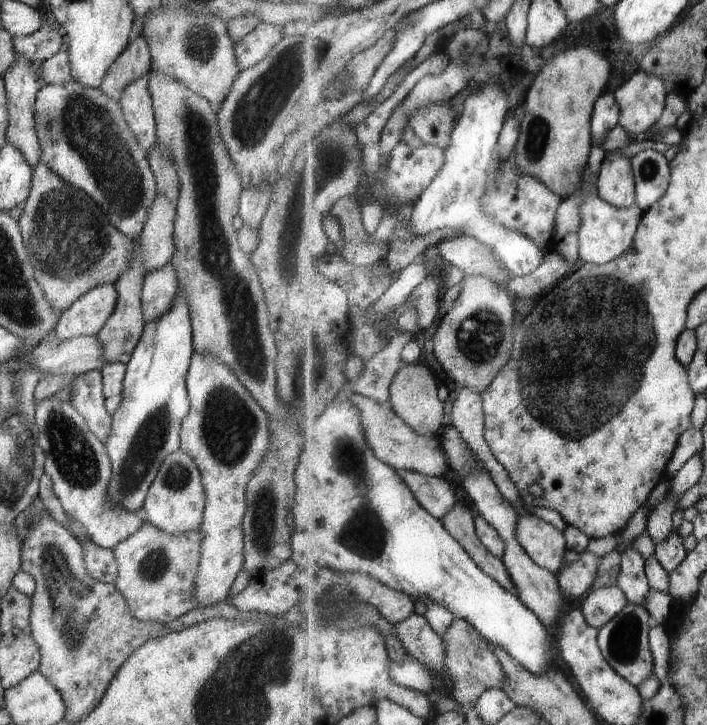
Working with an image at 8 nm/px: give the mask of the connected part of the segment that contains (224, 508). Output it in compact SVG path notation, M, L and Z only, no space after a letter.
M198 351L192 354L186 387L191 408L181 425L180 448L196 464L205 493L203 520L199 527L203 540L199 547L199 566L193 581L192 595L198 607L210 607L228 600L230 589L244 567L245 541L242 522L246 509L245 489L259 461L267 453L269 423L268 416L245 385L214 355L205 355Z

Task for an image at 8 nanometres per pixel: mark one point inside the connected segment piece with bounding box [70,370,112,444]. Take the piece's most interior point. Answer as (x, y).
(88, 401)

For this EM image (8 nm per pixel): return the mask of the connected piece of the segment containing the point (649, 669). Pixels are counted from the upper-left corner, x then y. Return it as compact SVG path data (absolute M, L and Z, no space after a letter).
M631 601L614 620L607 623L599 632L599 644L609 664L631 684L642 685L656 675L655 659L651 646L651 631L655 623L646 604Z

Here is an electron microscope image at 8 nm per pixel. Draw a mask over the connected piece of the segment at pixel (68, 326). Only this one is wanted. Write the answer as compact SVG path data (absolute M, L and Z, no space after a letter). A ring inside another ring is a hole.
M114 285L95 287L63 311L55 336L59 340L96 337L115 312L117 301L118 294Z

